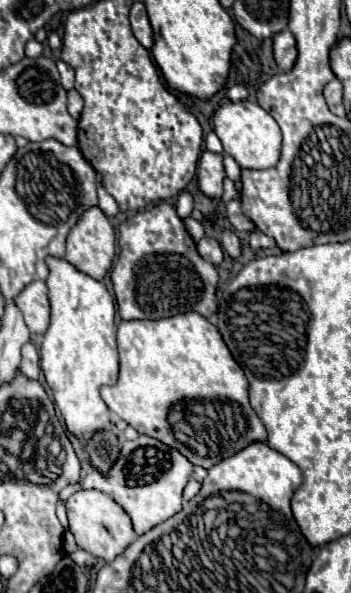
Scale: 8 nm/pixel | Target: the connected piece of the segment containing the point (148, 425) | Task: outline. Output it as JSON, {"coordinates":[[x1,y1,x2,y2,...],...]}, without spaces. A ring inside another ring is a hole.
{"coordinates":[[188,311,156,321,122,321,118,325,118,353,118,383,102,387,100,393,108,409,122,417,138,433,178,449,192,465,200,465,204,469,214,467,256,441,266,443,266,429,248,401,248,379,230,355,220,331,206,317]]}

